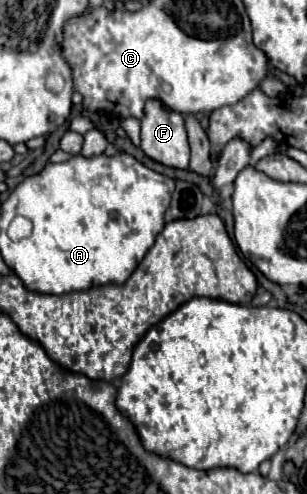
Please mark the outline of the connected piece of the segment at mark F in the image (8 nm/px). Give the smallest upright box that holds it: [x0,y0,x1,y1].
[141,99,189,169]

